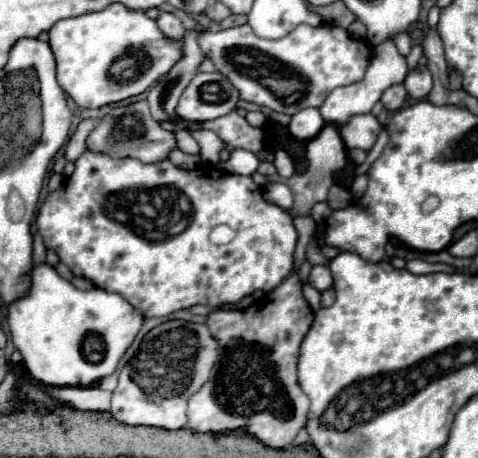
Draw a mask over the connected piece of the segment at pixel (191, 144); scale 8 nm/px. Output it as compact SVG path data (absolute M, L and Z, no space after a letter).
M173 130L175 134L175 142L177 142L177 148L185 154L199 154L199 144L195 142L195 138L187 132L187 130Z

